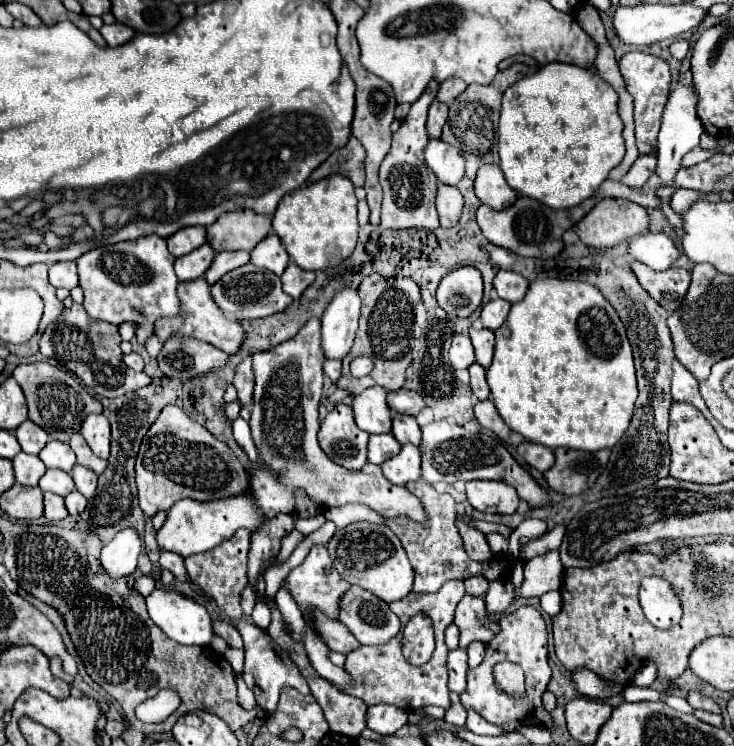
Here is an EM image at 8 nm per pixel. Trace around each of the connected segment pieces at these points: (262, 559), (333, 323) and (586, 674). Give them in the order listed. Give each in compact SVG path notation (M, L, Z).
M281 513L273 519L265 519L257 531L251 533L251 549L249 549L249 585L257 593L259 577L271 567L279 553L281 539L295 529L295 523L289 515Z
M345 287L325 309L323 321L323 351L327 359L343 359L355 339L361 297L357 289Z
M577 669L571 673L571 681L577 689L577 693L587 695L587 697L597 697L597 699L607 699L611 695L617 695L623 689L609 689L593 671L587 669Z

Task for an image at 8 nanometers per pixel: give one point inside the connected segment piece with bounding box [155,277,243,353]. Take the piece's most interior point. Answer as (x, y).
(199, 317)

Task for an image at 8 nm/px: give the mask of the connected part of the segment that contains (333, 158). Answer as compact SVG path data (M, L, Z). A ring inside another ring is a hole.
M349 137L347 145L337 149L333 155L329 155L325 159L325 163L311 173L307 183L313 183L313 181L323 179L323 177L333 175L333 173L341 173L341 175L349 177L355 187L363 187L363 181L365 181L363 159L365 159L363 147L359 145L359 141L355 137Z

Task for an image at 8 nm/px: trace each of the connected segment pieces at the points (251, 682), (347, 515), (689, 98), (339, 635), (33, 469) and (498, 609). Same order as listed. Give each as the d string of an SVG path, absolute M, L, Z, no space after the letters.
M241 619L235 623L243 641L245 641L245 667L243 667L243 681L247 683L247 687L255 693L257 705L267 711L273 713L277 711L277 701L279 701L279 691L283 685L295 687L299 693L309 695L309 685L305 681L305 677L301 675L299 667L293 663L293 659L289 657L289 653L285 649L281 649L277 643L273 643L271 635L265 629L259 629L257 625Z
M345 505L345 507L327 507L323 509L323 515L333 521L337 527L347 527L357 521L371 521L371 523L383 523L383 517L375 511L371 511L365 505Z
M677 85L677 89L669 95L669 101L665 105L663 121L661 121L661 131L659 131L659 139L657 139L657 175L663 181L663 185L657 189L657 197L661 201L659 211L666 215L676 236L680 238L683 238L684 235L682 221L679 214L676 213L673 215L673 211L671 211L671 197L675 193L673 179L675 179L677 171L681 169L683 155L687 151L691 151L693 147L699 145L699 137L705 131L703 125L701 125L701 121L699 121L699 117L697 117L695 103L697 103L697 95L695 95L693 87L681 87L681 85Z
M317 611L317 619L313 619L313 623L317 623L317 631L321 631L321 639L325 639L331 651L347 655L349 651L359 648L359 641L353 639L353 635L349 635L345 625L341 625L335 619L325 619L321 611Z
M23 451L13 459L13 467L15 467L17 483L27 485L27 487L37 487L39 479L43 477L43 473L47 469L37 455L29 455Z
M494 581L485 595L487 613L503 613L517 598L510 581Z

